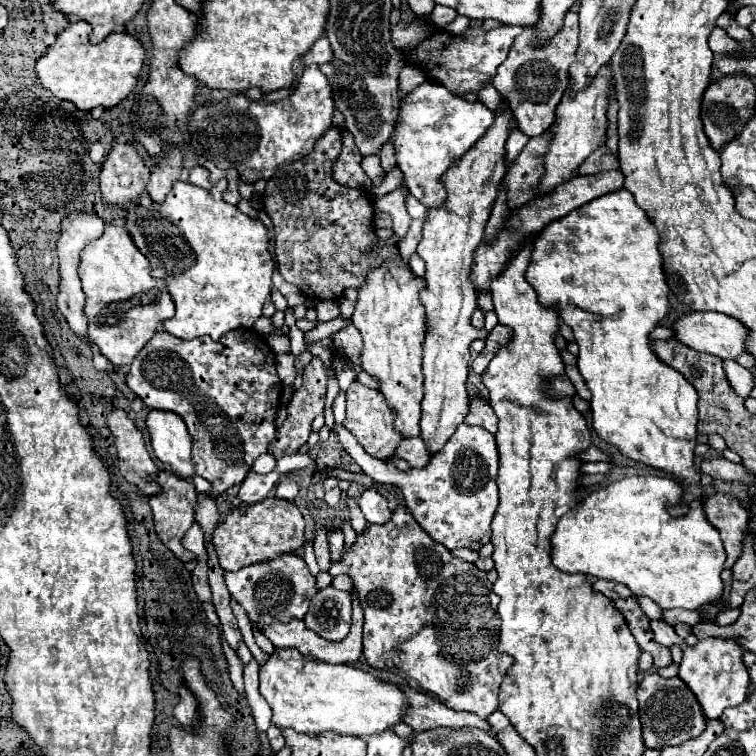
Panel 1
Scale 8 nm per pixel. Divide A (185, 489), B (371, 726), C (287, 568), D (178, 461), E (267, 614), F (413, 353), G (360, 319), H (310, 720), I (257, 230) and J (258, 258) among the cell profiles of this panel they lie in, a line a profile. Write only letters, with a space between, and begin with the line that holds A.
A
B H
C E
D
F G
I J

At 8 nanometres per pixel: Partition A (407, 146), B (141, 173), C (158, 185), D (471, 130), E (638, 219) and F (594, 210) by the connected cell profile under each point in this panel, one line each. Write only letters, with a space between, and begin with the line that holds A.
A D
B
C
E F

